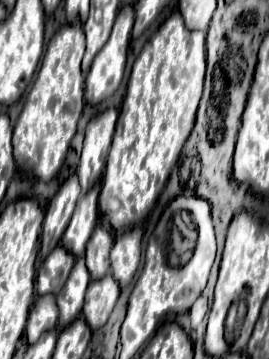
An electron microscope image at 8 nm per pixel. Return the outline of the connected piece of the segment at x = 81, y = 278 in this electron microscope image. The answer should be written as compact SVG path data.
M80 256L76 260L76 266L72 268L72 274L70 274L68 282L64 284L64 290L56 296L58 310L60 310L60 322L58 324L62 328L72 324L80 316L88 284L90 284L90 274L84 266L84 258Z

